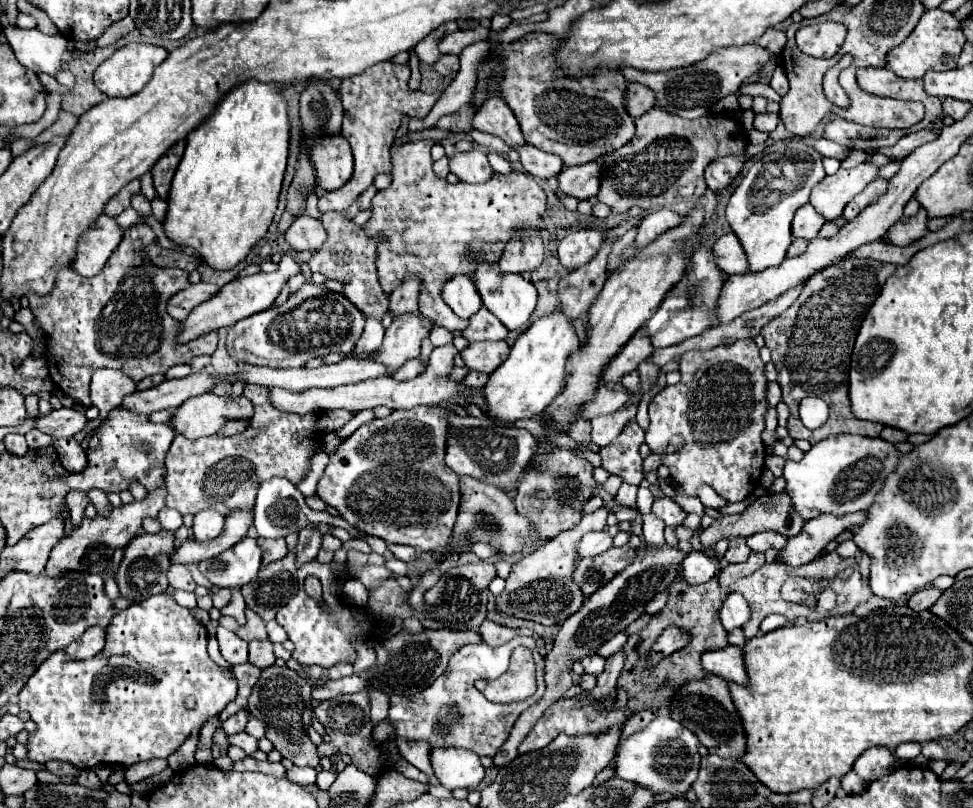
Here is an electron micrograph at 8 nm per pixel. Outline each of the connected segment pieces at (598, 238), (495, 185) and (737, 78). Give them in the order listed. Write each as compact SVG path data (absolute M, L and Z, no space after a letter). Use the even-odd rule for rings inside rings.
M580 229L570 231L558 245L558 259L560 263L572 271L580 265L586 265L592 257L596 257L604 235L598 229Z
M414 141L408 145L398 147L392 153L392 175L394 181L388 189L378 191L372 199L372 215L370 221L364 225L364 231L368 237L380 237L378 241L378 279L382 285L382 291L390 295L396 285L404 277L420 277L420 313L428 317L436 325L444 325L450 331L463 331L468 326L468 320L460 319L440 297L440 287L454 275L470 275L474 273L476 265L480 261L500 261L502 251L506 243L510 241L510 229L512 227L526 227L528 231L538 229L538 221L542 219L546 211L546 195L540 189L540 185L528 175L520 171L510 171L508 175L492 173L490 181L480 185L470 183L456 183L450 185L446 179L438 179L432 171L432 149L434 141Z
M758 45L722 47L722 49L714 49L704 61L674 69L674 71L646 73L646 71L638 71L638 69L624 65L624 69L620 69L620 73L624 75L626 81L642 83L648 89L652 89L656 95L654 107L660 107L666 113L672 113L672 115L678 115L684 119L696 119L696 117L706 115L710 111L710 107L716 101L720 101L722 97L726 97L730 93L738 93L742 81L748 79L750 75L754 75L770 59L770 55L772 55L770 51L766 51Z

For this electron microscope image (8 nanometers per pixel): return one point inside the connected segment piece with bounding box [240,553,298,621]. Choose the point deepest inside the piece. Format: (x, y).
(276, 583)

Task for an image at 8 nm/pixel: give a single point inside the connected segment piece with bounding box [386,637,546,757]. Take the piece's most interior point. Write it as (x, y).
(453, 713)

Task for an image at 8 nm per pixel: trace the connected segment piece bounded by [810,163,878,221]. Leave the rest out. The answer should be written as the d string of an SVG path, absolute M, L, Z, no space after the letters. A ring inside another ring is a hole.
M862 163L854 169L838 169L834 175L826 175L816 189L812 189L810 203L812 207L824 215L826 221L838 219L846 207L846 203L864 191L864 185L876 179L878 167L870 163Z

